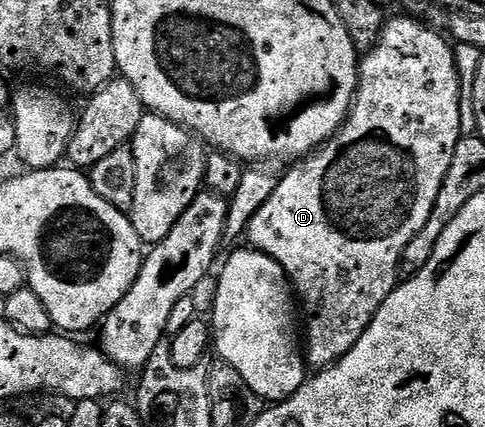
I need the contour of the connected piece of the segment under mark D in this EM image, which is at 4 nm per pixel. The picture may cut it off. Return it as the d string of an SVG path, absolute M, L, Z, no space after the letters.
M396 16L387 21L380 29L380 36L375 44L363 53L360 60L360 77L356 86L356 96L352 99L352 110L344 120L340 129L321 144L319 148L308 153L302 160L297 160L285 176L281 175L276 182L274 194L270 194L262 210L250 218L250 226L246 233L246 240L258 252L265 252L278 266L282 266L284 273L294 289L295 299L302 309L302 328L308 331L306 340L306 360L313 369L323 370L355 346L358 338L362 338L364 331L370 326L374 314L386 302L386 298L398 283L398 273L404 258L406 246L426 226L430 214L434 210L434 202L438 198L438 190L442 190L442 182L446 178L446 170L450 170L450 162L454 162L454 150L460 141L460 127L462 126L462 110L460 109L460 79L456 69L456 53L453 45L441 33L433 30L427 23L419 24L408 16Z

